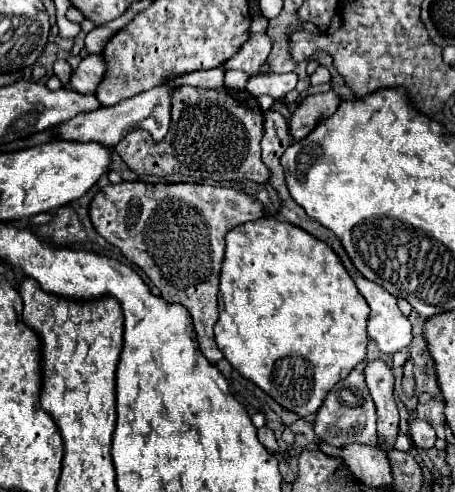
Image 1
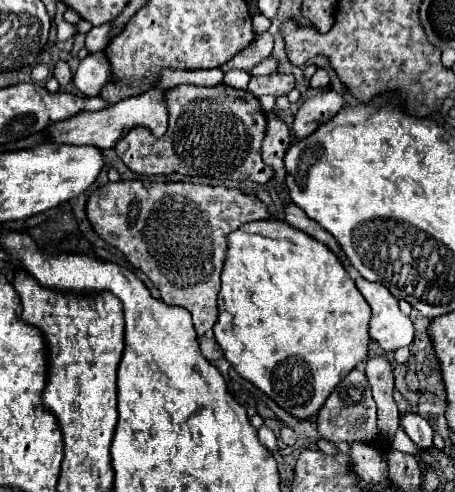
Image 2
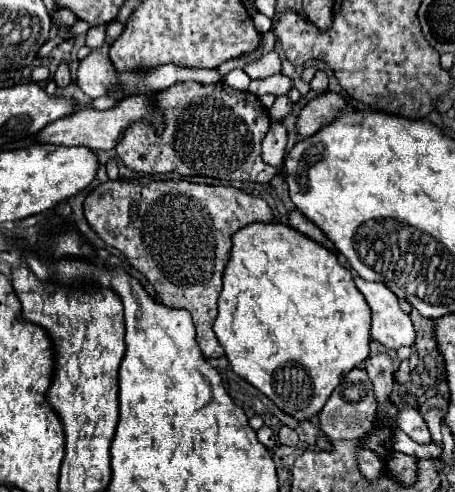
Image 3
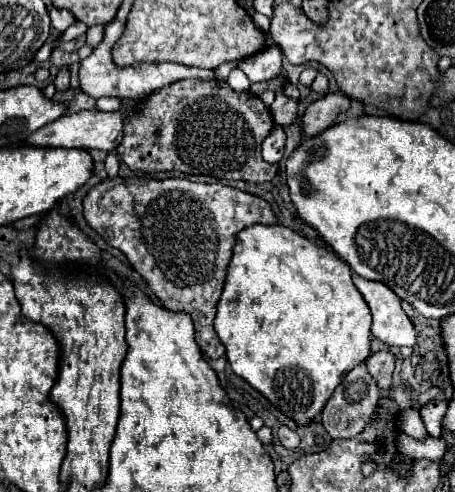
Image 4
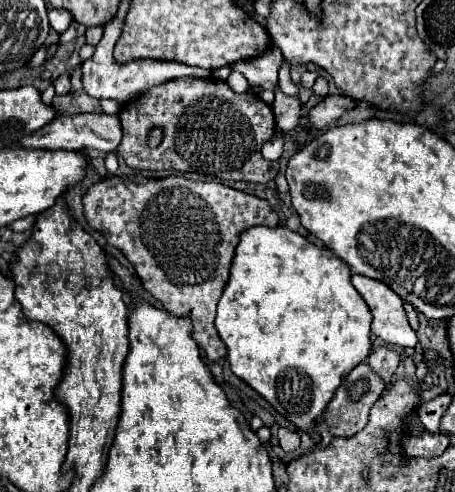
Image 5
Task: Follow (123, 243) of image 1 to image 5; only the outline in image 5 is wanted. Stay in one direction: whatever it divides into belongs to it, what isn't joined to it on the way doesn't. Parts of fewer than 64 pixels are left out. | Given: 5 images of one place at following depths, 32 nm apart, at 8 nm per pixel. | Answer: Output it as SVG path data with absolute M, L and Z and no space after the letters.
M106 176L88 188L82 202L88 224L98 230L108 244L124 252L142 280L144 290L148 290L166 312L192 322L192 338L202 354L212 362L224 358L228 350L214 328L216 304L228 282L230 264L240 242L240 234L252 226L278 226L278 214L272 210L272 206L262 198L234 190L230 186L216 182L194 182L184 176Z

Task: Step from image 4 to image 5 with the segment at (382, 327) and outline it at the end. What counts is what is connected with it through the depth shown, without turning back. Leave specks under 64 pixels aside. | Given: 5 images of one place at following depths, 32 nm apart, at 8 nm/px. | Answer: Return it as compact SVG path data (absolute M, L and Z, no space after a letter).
M352 274L352 286L358 290L372 312L374 336L382 338L388 344L398 344L404 348L418 344L416 332L410 328L404 312L404 300L400 300L396 292L392 292L386 284L368 280L360 274Z

